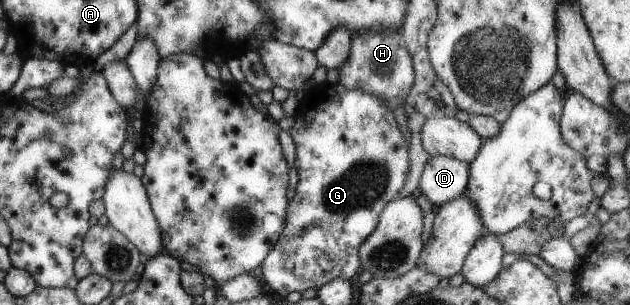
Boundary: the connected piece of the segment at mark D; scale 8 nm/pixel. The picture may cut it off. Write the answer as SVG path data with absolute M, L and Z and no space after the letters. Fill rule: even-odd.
M431 156L425 164L418 188L427 201L441 207L468 189L471 165L449 156Z

